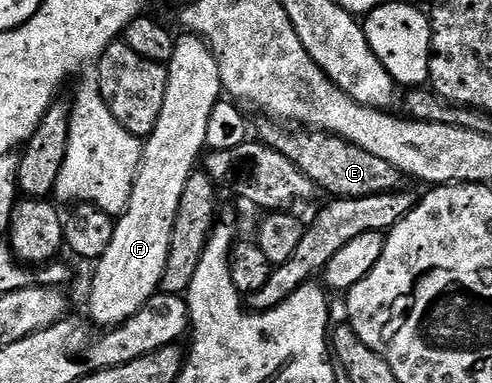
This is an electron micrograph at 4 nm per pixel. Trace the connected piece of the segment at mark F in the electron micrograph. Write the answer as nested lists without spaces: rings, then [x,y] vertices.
[[[186,33],[183,36],[182,40],[179,38],[174,44],[174,52],[168,64],[168,89],[164,93],[164,109],[160,109],[160,121],[156,121],[156,129],[151,135],[145,136],[140,169],[132,185],[132,197],[126,210],[117,216],[112,242],[96,260],[95,267],[98,268],[95,269],[94,280],[90,283],[88,315],[102,329],[120,326],[128,321],[128,317],[135,315],[152,296],[159,294],[164,265],[168,265],[168,249],[172,245],[172,225],[176,225],[176,209],[180,209],[180,197],[184,194],[184,185],[188,185],[188,177],[194,174],[203,158],[208,117],[212,117],[212,109],[224,95],[220,65],[216,65],[216,57],[210,46],[196,35]]]

